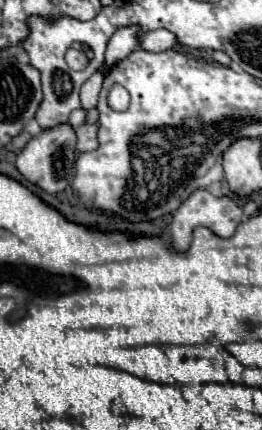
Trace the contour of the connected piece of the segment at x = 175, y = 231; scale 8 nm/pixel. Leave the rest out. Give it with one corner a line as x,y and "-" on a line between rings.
196,191
180,205
180,209
172,217
172,225
170,225
172,249
178,253
186,253
190,247
190,241
192,241
192,231
196,227
208,227
214,235
218,235
222,239
232,237
236,227
242,223
242,219
244,219
242,209
230,197
214,197
208,191

